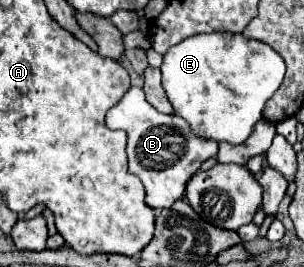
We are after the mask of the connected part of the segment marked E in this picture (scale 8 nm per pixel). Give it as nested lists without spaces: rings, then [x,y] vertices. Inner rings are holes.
[[[201,33],[171,47],[163,55],[161,73],[175,115],[183,117],[195,135],[241,145],[263,119],[265,103],[279,89],[285,61],[267,43],[247,39],[241,33]]]

